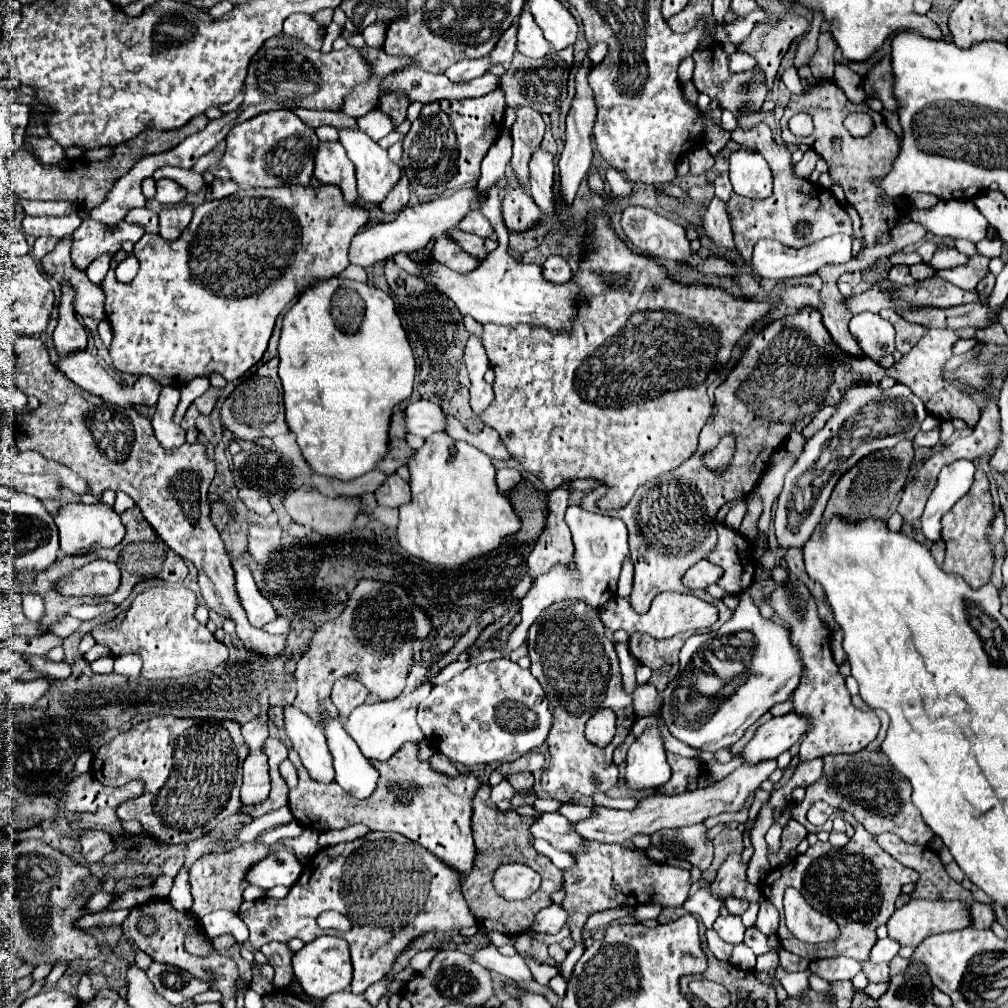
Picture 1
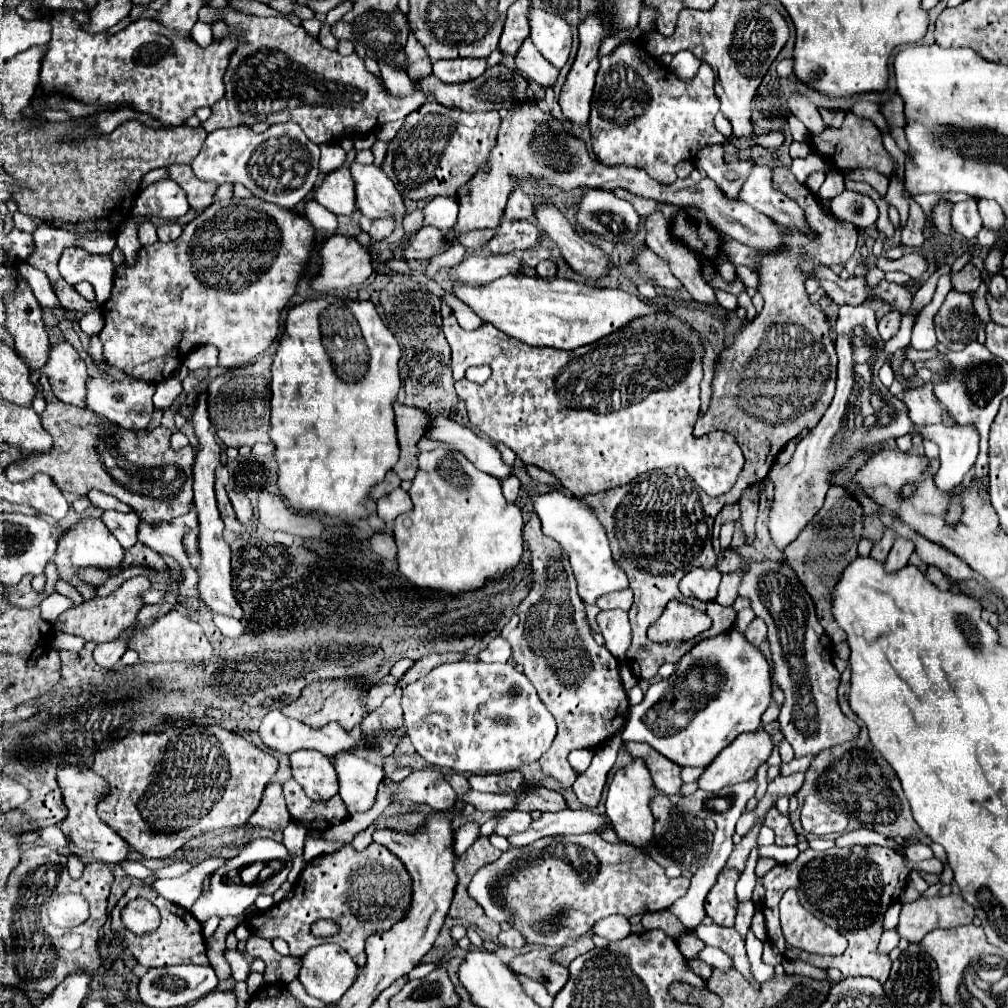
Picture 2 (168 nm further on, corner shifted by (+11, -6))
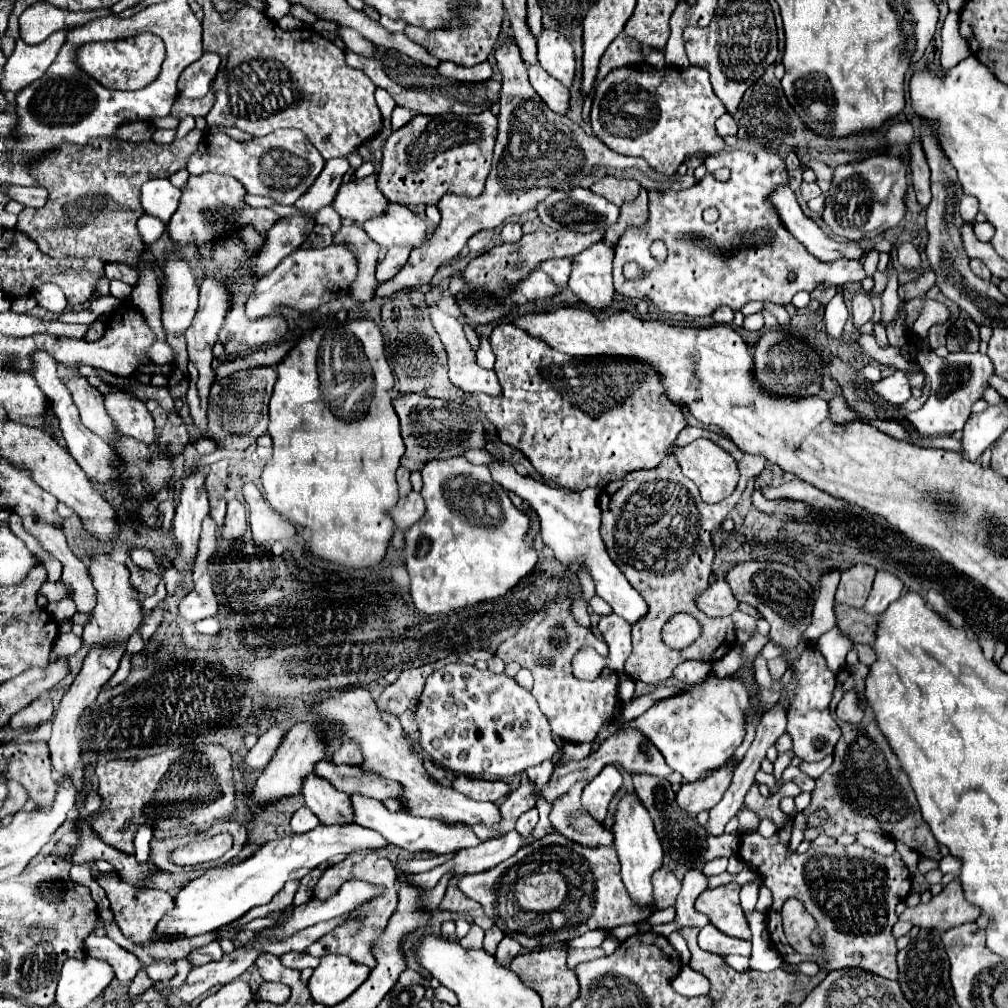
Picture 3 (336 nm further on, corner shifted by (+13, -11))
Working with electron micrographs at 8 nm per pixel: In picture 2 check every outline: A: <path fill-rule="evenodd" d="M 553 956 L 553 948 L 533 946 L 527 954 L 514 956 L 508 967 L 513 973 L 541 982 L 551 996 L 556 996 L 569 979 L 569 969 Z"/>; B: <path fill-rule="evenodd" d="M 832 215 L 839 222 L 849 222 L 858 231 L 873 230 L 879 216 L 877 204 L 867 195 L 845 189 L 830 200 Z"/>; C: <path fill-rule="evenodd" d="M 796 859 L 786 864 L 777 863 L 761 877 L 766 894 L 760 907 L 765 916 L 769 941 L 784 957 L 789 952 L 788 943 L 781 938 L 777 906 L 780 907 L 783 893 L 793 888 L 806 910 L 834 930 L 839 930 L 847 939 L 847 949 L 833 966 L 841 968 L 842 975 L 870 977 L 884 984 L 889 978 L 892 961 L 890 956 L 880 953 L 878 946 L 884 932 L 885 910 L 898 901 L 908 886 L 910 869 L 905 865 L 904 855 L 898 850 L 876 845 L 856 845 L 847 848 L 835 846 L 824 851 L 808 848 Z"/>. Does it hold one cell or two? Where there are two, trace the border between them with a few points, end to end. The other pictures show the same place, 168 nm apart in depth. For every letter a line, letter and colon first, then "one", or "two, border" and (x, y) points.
A: one
B: one
C: one

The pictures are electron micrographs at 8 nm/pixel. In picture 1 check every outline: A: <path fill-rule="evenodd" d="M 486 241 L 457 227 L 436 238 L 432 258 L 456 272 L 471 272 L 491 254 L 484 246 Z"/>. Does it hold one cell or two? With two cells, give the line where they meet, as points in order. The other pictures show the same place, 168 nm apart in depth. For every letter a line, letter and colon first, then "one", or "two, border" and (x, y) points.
A: two, border (449, 232), (450, 236), (464, 250), (479, 260)

